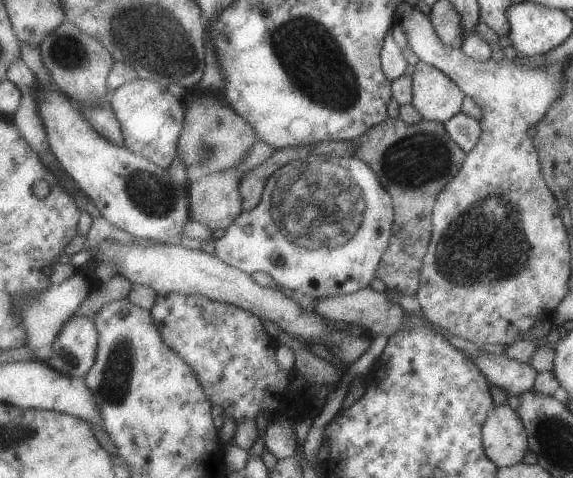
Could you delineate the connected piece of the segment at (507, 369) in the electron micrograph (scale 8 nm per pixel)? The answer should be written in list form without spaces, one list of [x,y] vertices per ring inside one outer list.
[[[485,353],[482,356],[472,356],[471,360],[475,362],[475,366],[483,372],[483,376],[486,376],[490,385],[495,385],[499,388],[502,388],[507,395],[511,394],[512,396],[519,396],[527,390],[534,389],[534,381],[537,378],[537,370],[533,370],[529,363],[523,364],[523,362],[518,362],[509,358],[505,353],[500,356],[497,354],[487,354]]]

